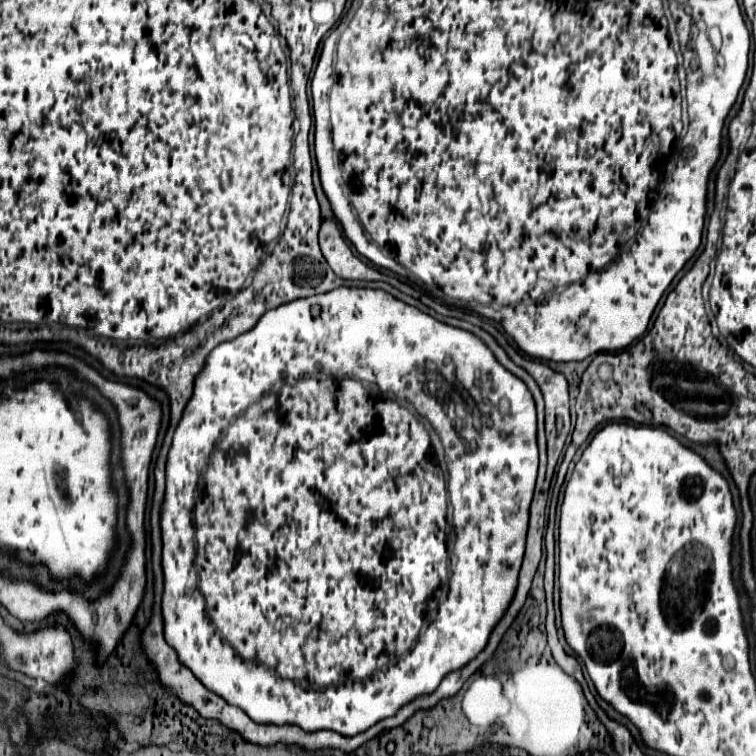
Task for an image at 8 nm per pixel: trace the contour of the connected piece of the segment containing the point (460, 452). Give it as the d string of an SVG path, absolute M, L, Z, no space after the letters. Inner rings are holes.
M338 287L328 293L288 301L276 309L270 309L268 313L264 313L258 319L254 329L238 335L232 341L220 343L208 355L202 371L196 375L192 397L186 403L186 409L182 413L182 419L172 439L172 447L168 451L166 493L164 493L164 501L160 509L162 573L164 573L164 593L162 593L164 639L176 651L178 661L184 667L188 667L194 673L194 677L204 687L208 687L208 691L220 695L226 703L240 707L256 723L298 725L304 731L330 729L344 737L354 737L366 731L368 727L372 727L374 723L396 715L400 707L414 701L416 697L434 693L440 681L448 673L462 669L468 661L476 659L478 653L486 647L490 633L494 631L498 621L504 617L506 609L510 607L514 599L516 587L518 587L518 573L520 573L524 547L526 547L528 513L530 513L530 503L534 495L536 473L538 473L538 445L536 445L536 405L534 405L532 393L524 385L524 381L520 381L516 375L512 375L498 363L494 353L488 349L488 345L480 337L472 335L470 331L440 323L434 317L392 297L390 293L382 289ZM398 399L408 399L408 401L414 399L416 411L432 423L432 427L436 429L436 433L440 435L444 443L448 469L450 469L450 481L448 481L450 483L450 505L454 509L454 529L456 529L456 545L452 553L448 553L448 545L446 545L448 543L446 541L448 485L444 481L444 475L441 473L437 457L433 452L429 430L416 419L415 413L410 409L404 409L398 403ZM502 399L508 399L508 411L500 411ZM430 455L436 458L439 473L437 475L428 473L434 476L424 479L426 475L422 467L428 462ZM296 683L330 685L330 687L328 691L322 691L322 687L308 687L308 685L296 685Z

